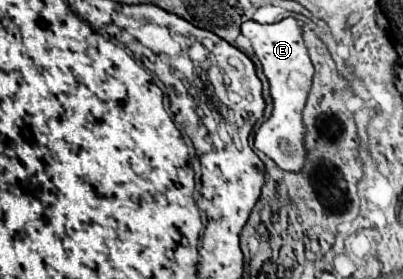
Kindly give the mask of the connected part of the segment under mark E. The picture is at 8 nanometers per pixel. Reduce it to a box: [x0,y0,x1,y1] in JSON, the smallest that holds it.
[241,16,313,172]

